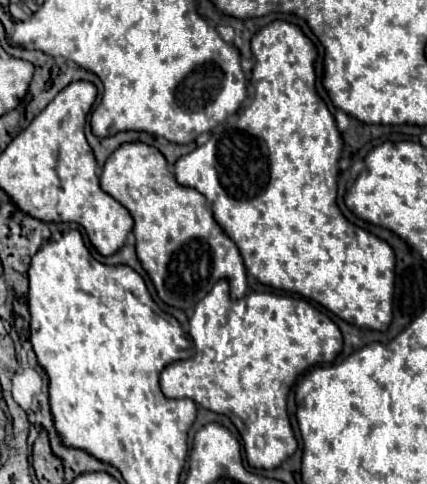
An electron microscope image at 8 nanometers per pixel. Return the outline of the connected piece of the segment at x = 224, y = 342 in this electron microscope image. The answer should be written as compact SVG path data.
M219 280L213 290L195 306L189 320L189 334L195 342L195 356L171 362L161 372L161 390L167 398L193 398L199 406L229 414L241 432L247 460L253 468L277 468L297 450L297 440L287 416L287 394L295 378L311 366L331 364L341 348L343 336L337 324L303 298L275 292L251 292L239 300L227 296L227 280Z

